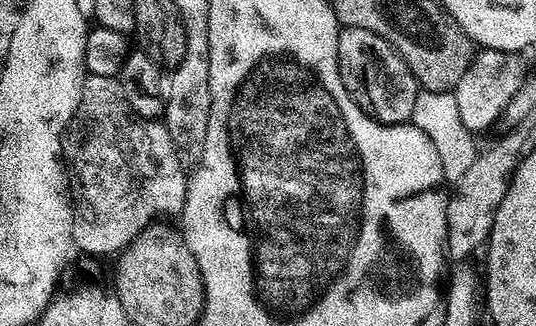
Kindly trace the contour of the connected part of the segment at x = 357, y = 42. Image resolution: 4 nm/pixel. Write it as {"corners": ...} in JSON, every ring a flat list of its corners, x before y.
{"corners":[[343,28,337,41,338,74,350,98,381,125,409,122,419,104,420,86,406,61,390,43,372,31]]}

